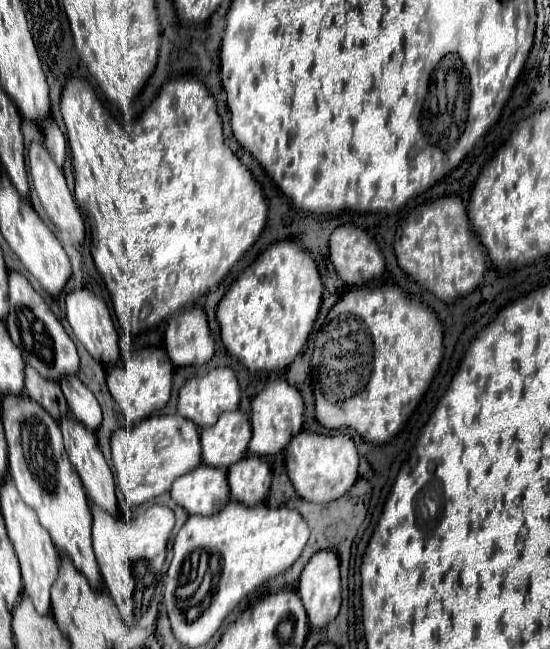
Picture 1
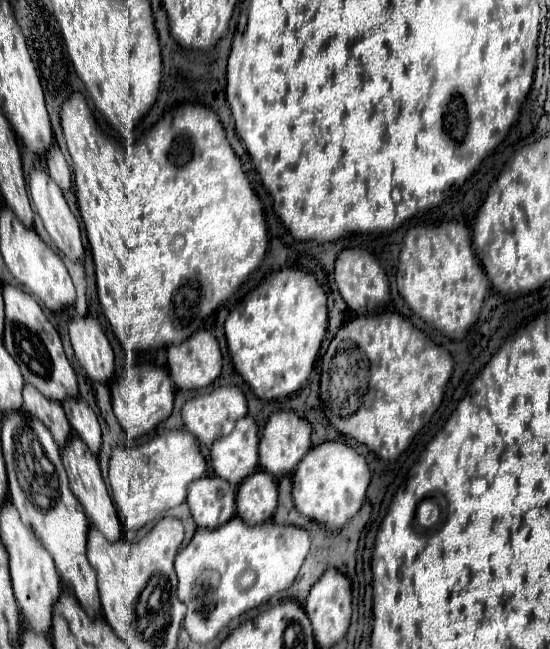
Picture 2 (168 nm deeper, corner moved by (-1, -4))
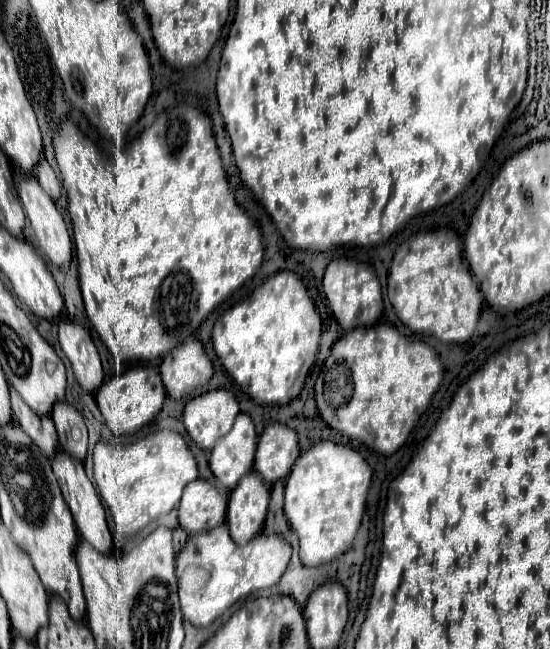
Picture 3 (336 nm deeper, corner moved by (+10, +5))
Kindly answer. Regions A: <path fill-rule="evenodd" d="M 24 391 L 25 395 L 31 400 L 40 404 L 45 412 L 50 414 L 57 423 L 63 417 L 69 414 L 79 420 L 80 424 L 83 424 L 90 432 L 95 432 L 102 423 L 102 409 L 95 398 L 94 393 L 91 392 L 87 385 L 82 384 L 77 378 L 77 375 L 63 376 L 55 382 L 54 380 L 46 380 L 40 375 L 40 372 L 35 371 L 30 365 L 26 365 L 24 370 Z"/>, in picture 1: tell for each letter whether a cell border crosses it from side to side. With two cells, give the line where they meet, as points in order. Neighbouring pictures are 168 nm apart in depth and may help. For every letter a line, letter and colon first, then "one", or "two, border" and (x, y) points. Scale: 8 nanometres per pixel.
A: two, border (58, 382), (64, 398), (69, 413)

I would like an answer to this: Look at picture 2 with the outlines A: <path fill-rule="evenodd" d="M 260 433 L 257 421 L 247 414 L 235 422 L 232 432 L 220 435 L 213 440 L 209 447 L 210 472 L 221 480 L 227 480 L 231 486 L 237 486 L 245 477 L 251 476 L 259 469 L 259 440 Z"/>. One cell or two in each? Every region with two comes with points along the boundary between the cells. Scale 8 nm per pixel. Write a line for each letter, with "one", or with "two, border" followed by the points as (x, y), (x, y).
A: one

